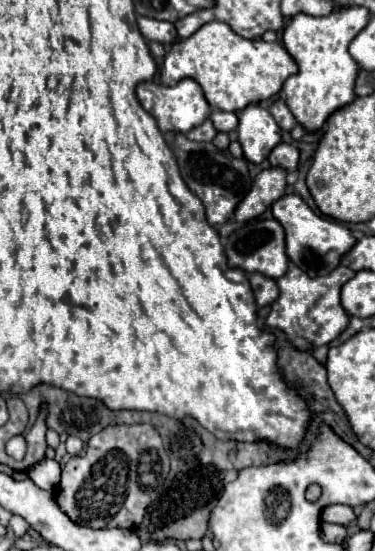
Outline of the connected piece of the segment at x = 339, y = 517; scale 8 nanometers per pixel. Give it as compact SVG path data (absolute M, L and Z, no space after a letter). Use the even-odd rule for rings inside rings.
M332 504L328 506L326 510L322 510L322 520L326 522L334 522L334 524L342 524L342 526L348 526L350 522L356 520L356 514L350 506L344 506L344 504Z

